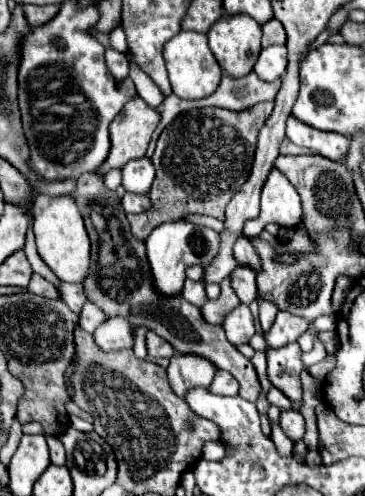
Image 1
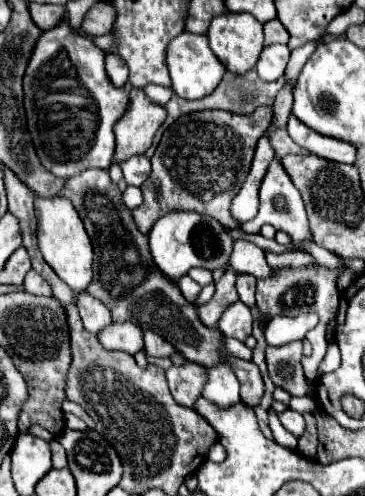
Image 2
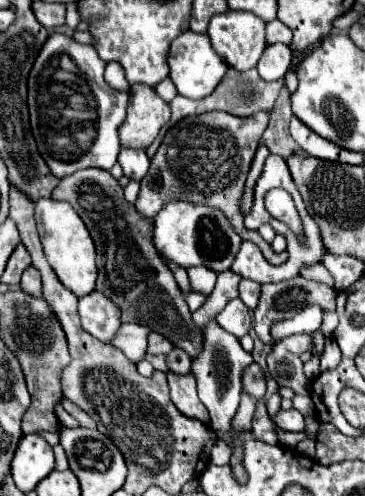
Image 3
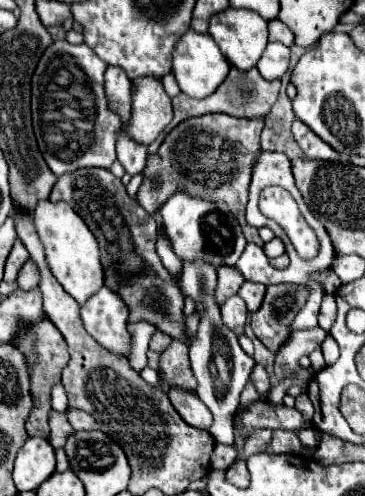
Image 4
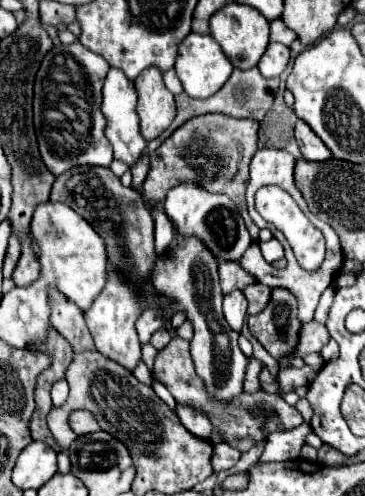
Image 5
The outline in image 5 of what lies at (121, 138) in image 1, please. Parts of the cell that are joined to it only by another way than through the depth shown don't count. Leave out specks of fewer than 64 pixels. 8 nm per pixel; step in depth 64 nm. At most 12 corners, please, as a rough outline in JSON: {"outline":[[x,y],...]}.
{"outline":[[146,68],[134,82],[144,140],[176,116],[162,72]]}

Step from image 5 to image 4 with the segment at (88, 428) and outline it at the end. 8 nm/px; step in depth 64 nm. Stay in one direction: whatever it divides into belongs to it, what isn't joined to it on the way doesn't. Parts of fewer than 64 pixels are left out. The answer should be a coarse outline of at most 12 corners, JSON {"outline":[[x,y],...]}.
{"outline":[[68,410],[74,430],[96,430],[96,420],[84,410]]}

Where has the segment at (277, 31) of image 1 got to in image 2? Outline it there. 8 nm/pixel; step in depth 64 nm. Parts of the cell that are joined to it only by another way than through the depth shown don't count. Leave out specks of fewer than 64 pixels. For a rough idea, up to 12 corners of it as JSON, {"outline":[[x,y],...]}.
{"outline":[[280,20],[264,24],[264,44],[288,44],[290,34]]}

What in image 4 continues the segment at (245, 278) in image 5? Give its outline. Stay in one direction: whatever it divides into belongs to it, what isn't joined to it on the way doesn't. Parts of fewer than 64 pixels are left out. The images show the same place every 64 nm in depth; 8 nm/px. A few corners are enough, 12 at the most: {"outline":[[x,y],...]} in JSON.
{"outline":[[220,266],[216,300],[234,296],[244,276],[234,266]]}

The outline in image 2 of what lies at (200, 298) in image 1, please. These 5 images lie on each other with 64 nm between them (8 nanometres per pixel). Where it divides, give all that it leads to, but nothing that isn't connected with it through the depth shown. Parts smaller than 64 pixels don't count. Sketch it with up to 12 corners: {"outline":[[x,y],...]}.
{"outline":[[188,274],[178,278],[178,288],[188,302],[202,290]]}

